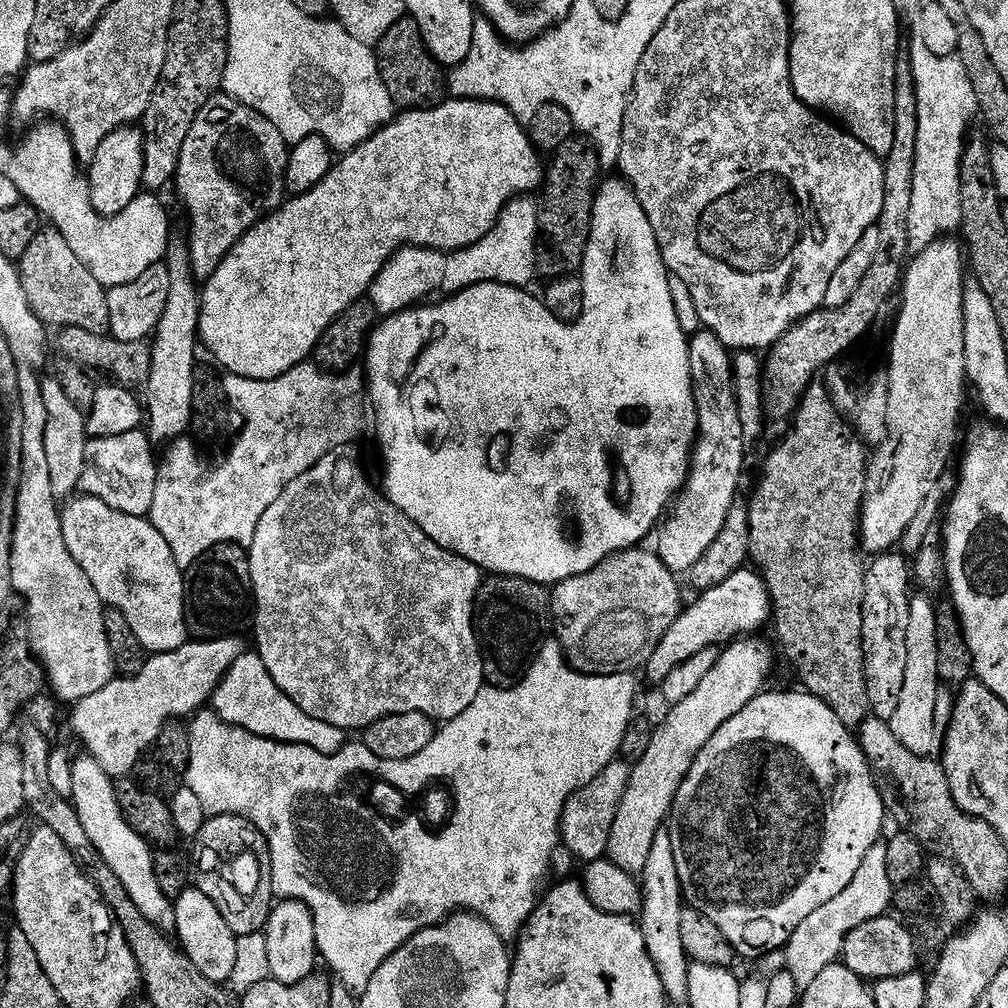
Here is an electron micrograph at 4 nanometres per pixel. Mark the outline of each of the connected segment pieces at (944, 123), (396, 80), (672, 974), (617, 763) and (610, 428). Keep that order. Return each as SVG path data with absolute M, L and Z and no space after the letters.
M919 38L912 40L910 55L918 104L918 144L914 158L914 198L910 198L908 219L908 251L915 254L930 247L933 240L960 232L960 167L970 135L968 127L972 119L977 119L978 109L974 86L970 86L966 66L962 66L959 58L938 58L922 46Z
M405 18L390 26L379 44L375 45L378 70L382 74L382 82L390 94L393 105L400 110L423 110L436 108L446 96L446 84L440 75L441 69L424 51L420 31L410 18Z
M660 828L654 838L653 849L649 860L640 875L641 911L638 923L643 932L646 950L658 970L662 980L665 997L672 1003L685 1003L688 999L688 965L690 963L682 946L682 936L679 933L679 919L684 907L681 886L678 882L678 872L674 861L674 850L670 841L668 828Z
M620 758L613 760L610 766L606 766L606 770L602 770L602 774L598 774L598 778L579 788L564 804L564 813L560 819L560 838L563 847L568 847L569 854L577 856L580 862L603 860L608 855L610 830L614 826L622 794L626 794L626 786L632 777L632 768L622 761Z
M605 179L596 190L584 267L578 273L584 291L584 312L574 323L556 320L537 297L535 300L527 296L527 291L511 288L508 284L479 284L449 295L441 304L408 308L381 319L370 333L372 340L385 340L384 356L388 359L388 368L380 368L372 376L372 392L376 395L376 432L384 443L383 495L438 547L481 569L520 572L520 578L549 580L551 585L586 574L586 570L598 566L598 562L615 552L626 552L643 545L643 540L648 535L651 537L661 523L666 509L688 477L692 446L700 430L688 353L690 336L680 325L676 300L672 297L673 281L664 265L650 220L627 183L615 179Z

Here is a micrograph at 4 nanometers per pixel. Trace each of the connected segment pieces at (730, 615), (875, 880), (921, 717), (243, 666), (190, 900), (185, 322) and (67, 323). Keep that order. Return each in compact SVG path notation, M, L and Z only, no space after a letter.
M751 567L739 568L722 586L714 586L710 590L699 593L692 605L681 611L679 618L666 630L662 642L650 654L646 665L648 680L656 686L663 685L667 678L682 662L694 658L694 654L702 654L702 650L727 645L737 638L748 638L770 620L770 601L768 588L764 585L759 572Z
M887 843L875 844L862 858L862 866L858 866L858 874L854 874L854 882L818 910L816 915L806 918L798 930L788 940L786 945L786 971L794 978L801 990L808 988L822 970L833 967L844 951L844 943L852 930L858 930L871 920L877 920L892 908L892 893L894 887L887 874Z
M916 594L910 600L910 622L906 626L906 674L902 682L902 698L890 721L894 738L919 756L932 756L938 748L938 733L934 730L934 706L942 684L936 670L936 609L929 597Z
M252 650L245 651L243 656L239 656L232 663L230 670L225 672L220 685L212 693L210 708L217 721L231 724L233 728L241 728L249 732L251 736L258 736L263 740L274 740L278 744L305 744L306 747L313 748L315 752L320 752L323 756L333 756L346 743L344 738L339 738L339 736L342 736L341 729L331 728L328 724L311 720L304 712L300 712L298 706L294 706L292 699L281 691L280 687L270 678L266 666L260 661L259 655Z
M189 886L174 900L174 933L180 941L179 947L189 965L210 982L224 986L234 972L237 936L233 934L222 918L218 906L202 890Z
M173 243L169 247L166 263L170 274L170 298L150 344L152 369L148 371L146 385L146 432L153 441L171 442L183 437L187 433L184 431L188 423L192 424L194 420L194 397L198 387L196 346L202 325L202 300L198 292L196 296L197 285L194 283L187 247L183 243Z
M48 226L37 232L34 242L26 246L26 254L22 254L18 267L26 302L30 302L32 313L45 326L56 330L81 328L87 332L108 332L106 289L86 270L74 250L70 250L70 242L55 227Z

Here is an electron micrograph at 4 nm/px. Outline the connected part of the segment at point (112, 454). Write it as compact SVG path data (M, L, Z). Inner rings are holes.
M143 431L127 432L110 438L92 438L83 445L84 470L79 487L87 495L106 502L114 510L131 516L147 517L154 500L157 461L152 461L150 440Z

